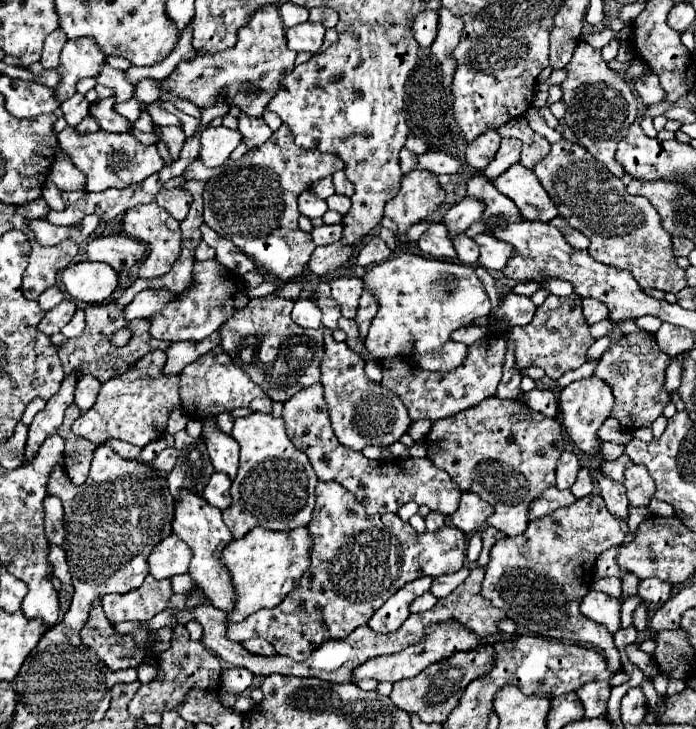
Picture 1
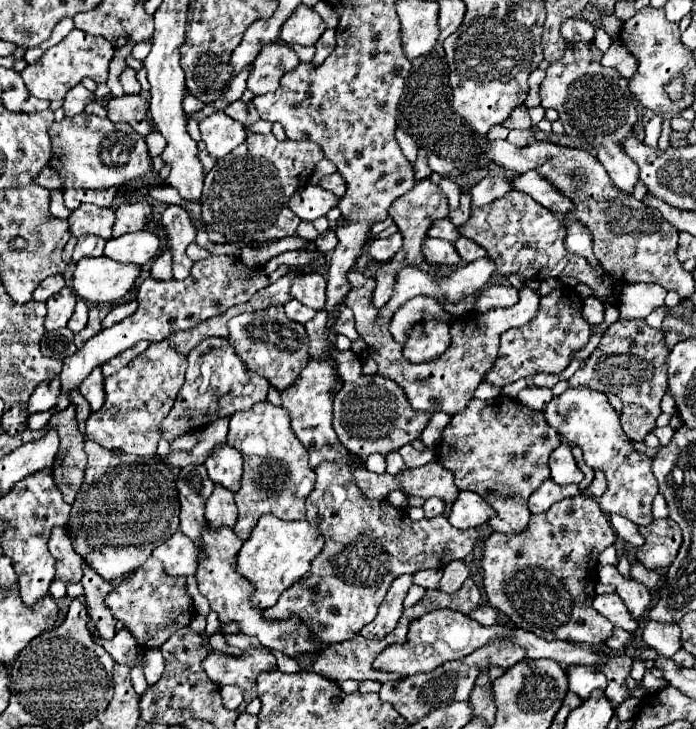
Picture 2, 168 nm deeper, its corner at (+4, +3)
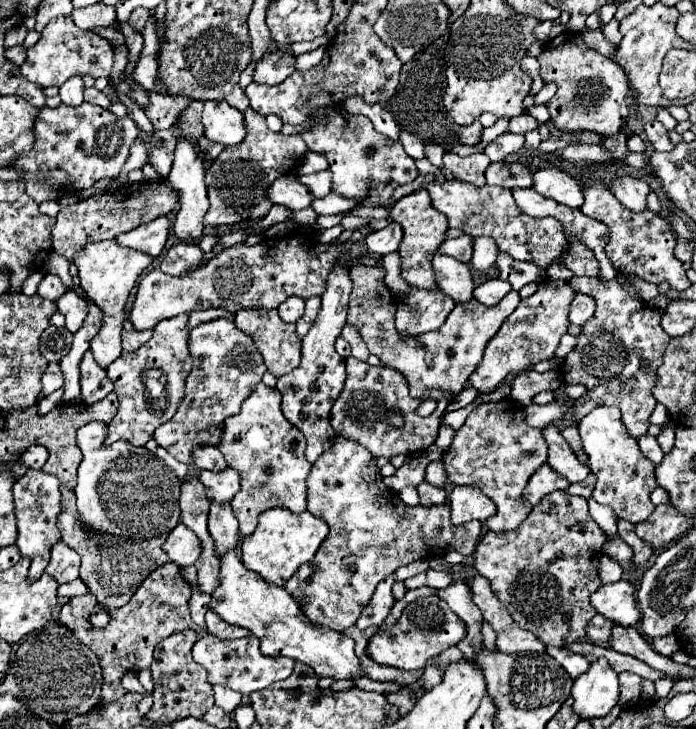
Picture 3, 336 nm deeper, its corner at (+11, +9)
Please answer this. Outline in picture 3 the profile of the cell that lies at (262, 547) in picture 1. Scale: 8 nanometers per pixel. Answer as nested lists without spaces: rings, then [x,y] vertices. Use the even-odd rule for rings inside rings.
[[[278,507],[268,509],[260,513],[256,531],[242,539],[242,561],[250,571],[264,577],[266,583],[282,587],[298,571],[300,565],[308,563],[316,555],[326,535],[328,535],[326,521],[314,517],[308,511],[294,515],[288,509]]]

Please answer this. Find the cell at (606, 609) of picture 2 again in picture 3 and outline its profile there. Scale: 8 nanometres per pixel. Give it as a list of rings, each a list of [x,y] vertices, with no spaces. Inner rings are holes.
[[[628,581],[602,585],[596,593],[592,593],[590,601],[600,615],[616,621],[618,625],[634,627],[640,621],[640,611],[634,601],[634,587]]]

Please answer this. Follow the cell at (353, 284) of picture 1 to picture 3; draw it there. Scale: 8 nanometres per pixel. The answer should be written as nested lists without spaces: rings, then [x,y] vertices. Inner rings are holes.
[[[354,265],[350,267],[350,279],[354,287],[348,303],[348,323],[352,323],[358,329],[368,351],[376,355],[382,361],[382,365],[392,367],[406,377],[410,397],[422,397],[428,389],[444,389],[450,391],[452,397],[456,397],[464,389],[476,365],[480,363],[488,341],[498,333],[504,319],[520,303],[518,291],[510,291],[498,305],[492,307],[482,305],[476,299],[458,303],[438,331],[402,339],[394,327],[396,303],[390,289],[384,283],[384,269]]]

